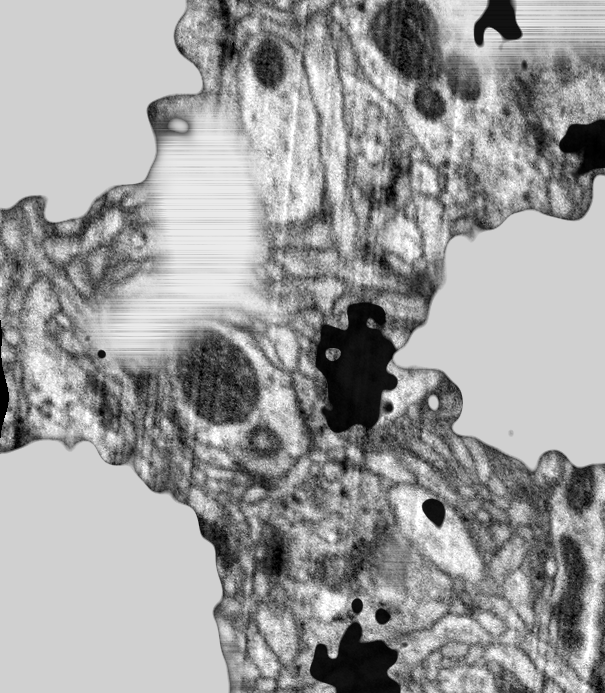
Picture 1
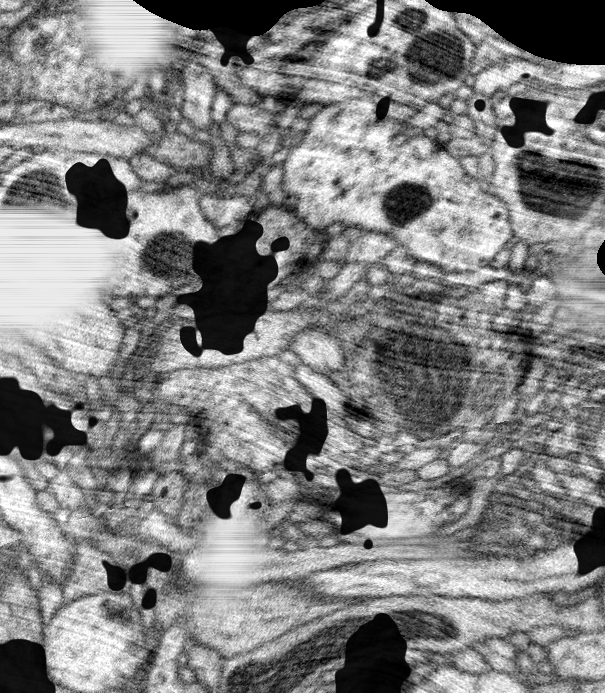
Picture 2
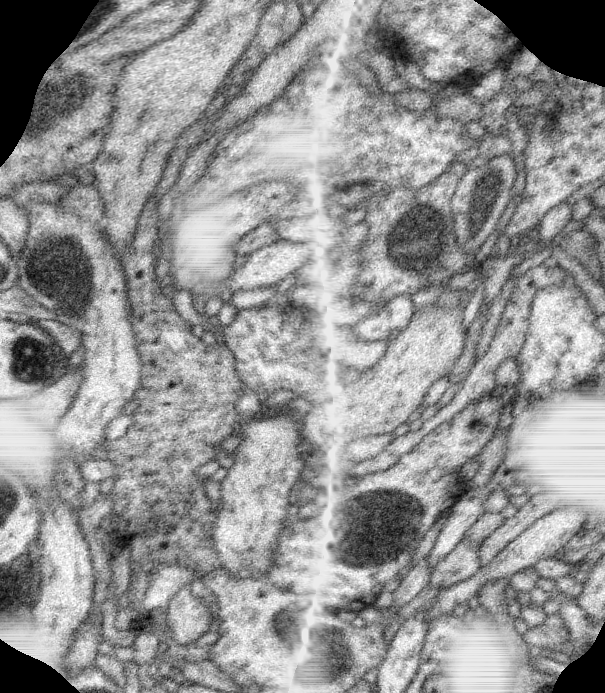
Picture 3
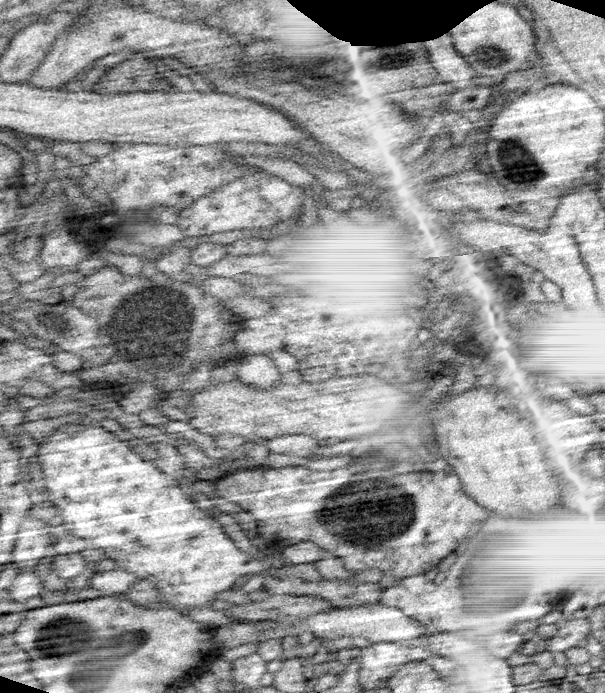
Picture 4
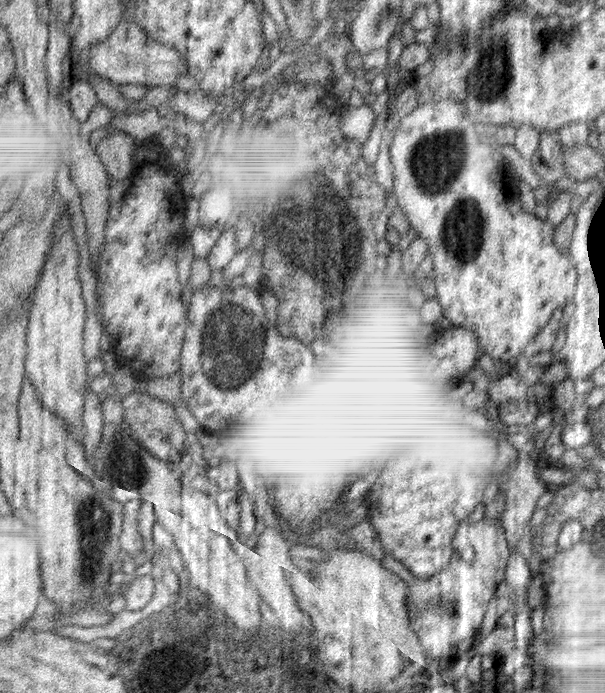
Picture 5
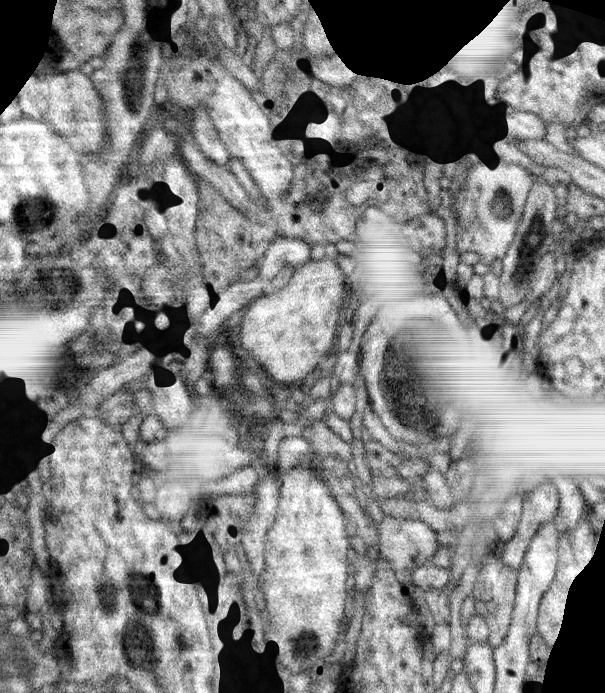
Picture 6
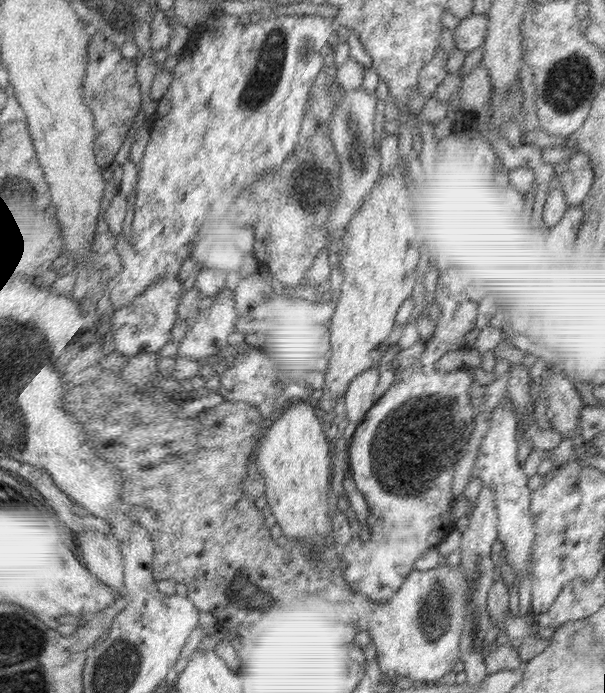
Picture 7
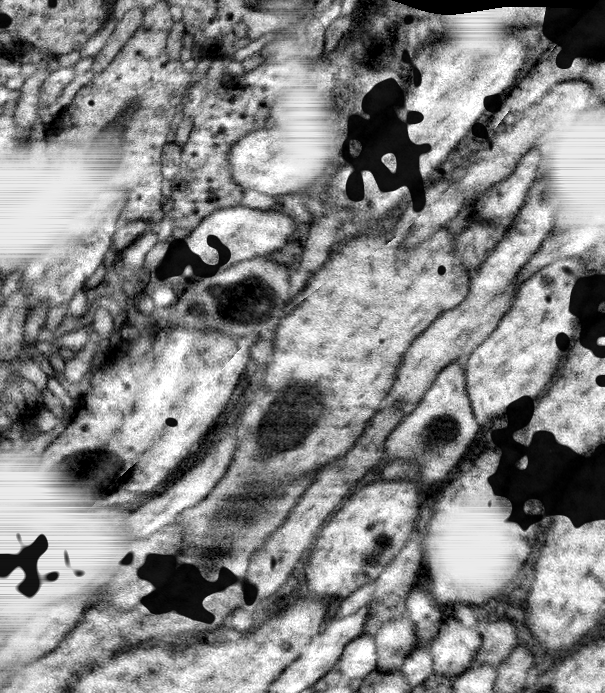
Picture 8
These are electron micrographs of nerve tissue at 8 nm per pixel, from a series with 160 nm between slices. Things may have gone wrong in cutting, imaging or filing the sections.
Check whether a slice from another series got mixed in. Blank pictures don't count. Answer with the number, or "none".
8

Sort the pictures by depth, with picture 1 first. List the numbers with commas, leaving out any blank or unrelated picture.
1, 6, 7, 3, 4, 2, 5

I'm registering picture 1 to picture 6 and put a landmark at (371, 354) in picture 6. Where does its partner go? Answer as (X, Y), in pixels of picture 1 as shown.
(274, 386)

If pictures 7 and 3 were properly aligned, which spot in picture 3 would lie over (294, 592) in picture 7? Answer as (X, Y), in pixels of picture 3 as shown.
(201, 544)

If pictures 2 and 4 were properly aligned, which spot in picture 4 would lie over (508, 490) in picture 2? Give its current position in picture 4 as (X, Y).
(125, 202)

